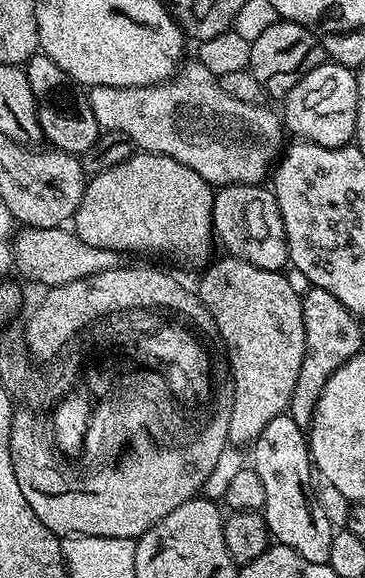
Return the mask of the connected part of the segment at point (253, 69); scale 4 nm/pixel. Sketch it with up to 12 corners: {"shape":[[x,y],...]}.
{"shape":[[276,20],[251,43],[247,68],[269,98],[283,98],[324,45],[293,21]]}

